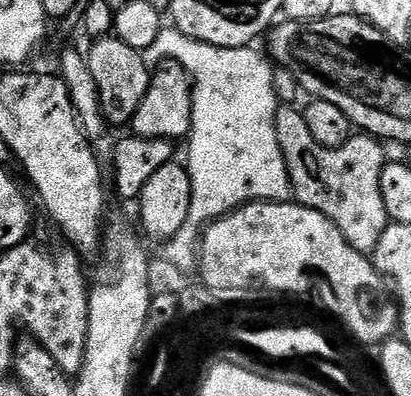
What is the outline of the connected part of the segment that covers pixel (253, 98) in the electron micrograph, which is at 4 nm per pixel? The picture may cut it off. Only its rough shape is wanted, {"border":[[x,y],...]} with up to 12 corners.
{"border":[[165,27],[149,65],[192,77],[186,273],[213,220],[288,202],[274,64]]}

